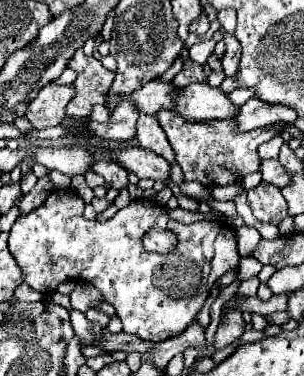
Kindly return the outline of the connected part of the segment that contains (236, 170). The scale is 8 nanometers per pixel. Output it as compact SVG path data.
M163 110L157 116L175 152L175 160L183 170L183 178L201 182L203 186L229 186L229 184L241 182L241 178L245 178L247 174L259 172L259 166L261 166L257 156L259 144L275 138L285 130L285 122L241 132L237 130L237 124L231 120L189 122L189 120L183 120L183 116L177 116L175 112L169 112L169 110Z

